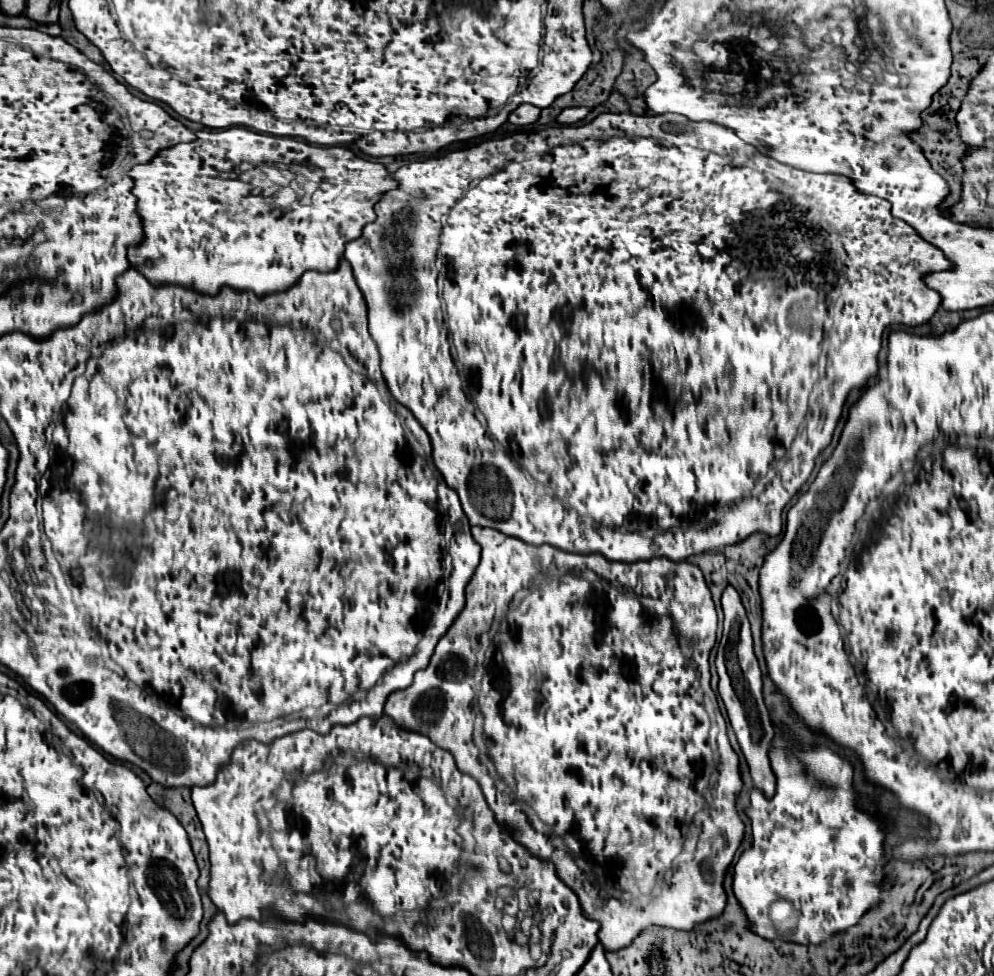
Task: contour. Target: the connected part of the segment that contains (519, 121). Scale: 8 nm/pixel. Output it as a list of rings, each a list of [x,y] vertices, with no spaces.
[[[523,103],[523,105],[519,105],[515,111],[511,111],[511,115],[509,115],[509,123],[513,123],[513,125],[521,125],[521,127],[523,127],[523,125],[531,125],[531,123],[537,121],[539,113],[541,113],[539,107],[529,105],[529,103]]]

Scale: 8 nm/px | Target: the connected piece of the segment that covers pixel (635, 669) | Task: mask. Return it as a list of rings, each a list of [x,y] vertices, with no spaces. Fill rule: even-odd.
[[[475,525],[475,527],[473,527],[473,529],[471,529],[471,533],[473,533],[473,537],[475,537],[475,541],[477,541],[477,543],[479,543],[479,545],[481,545],[481,563],[479,563],[479,567],[477,567],[477,571],[475,571],[475,577],[473,577],[473,579],[471,579],[471,581],[469,581],[469,585],[467,585],[467,603],[465,603],[465,609],[463,609],[463,611],[461,611],[461,613],[459,613],[459,617],[457,617],[457,619],[455,619],[455,623],[453,623],[453,625],[451,625],[451,627],[449,627],[449,631],[447,631],[447,633],[445,633],[445,635],[443,635],[443,637],[441,637],[441,639],[439,639],[439,643],[437,643],[437,647],[435,647],[435,653],[433,653],[433,657],[431,657],[431,663],[429,663],[429,665],[427,665],[427,669],[421,669],[421,671],[417,671],[417,673],[415,673],[415,681],[413,681],[413,685],[411,685],[411,687],[407,687],[407,689],[399,689],[399,691],[393,691],[393,693],[391,693],[391,695],[389,695],[389,697],[387,697],[387,703],[385,703],[385,709],[383,709],[383,715],[387,715],[387,717],[391,717],[391,719],[393,719],[393,721],[395,721],[395,723],[397,723],[397,725],[399,725],[399,727],[401,727],[401,729],[407,729],[407,731],[415,731],[415,733],[423,733],[423,735],[427,735],[427,737],[429,737],[429,739],[431,739],[431,741],[433,741],[433,743],[437,743],[437,745],[439,745],[439,747],[443,747],[443,749],[447,749],[447,751],[451,751],[451,753],[453,753],[453,757],[455,757],[455,761],[457,761],[457,767],[459,767],[459,771],[461,771],[461,773],[467,773],[467,775],[471,775],[471,777],[473,777],[473,779],[477,779],[477,783],[479,783],[479,785],[481,785],[481,789],[483,789],[483,795],[485,795],[485,799],[487,799],[487,801],[489,801],[489,809],[491,809],[491,811],[493,811],[493,815],[495,815],[495,819],[497,819],[497,821],[499,821],[499,825],[503,825],[503,827],[507,827],[507,829],[511,829],[511,831],[513,831],[513,837],[515,837],[515,839],[517,839],[517,841],[519,841],[519,843],[523,843],[523,845],[525,845],[525,847],[527,847],[527,849],[529,849],[529,851],[531,851],[531,853],[532,853],[532,854],[534,854],[534,855],[535,855],[535,856],[537,856],[537,857],[539,857],[539,858],[541,858],[541,859],[543,859],[543,860],[545,860],[545,861],[551,861],[551,863],[553,863],[553,864],[554,864],[554,865],[557,865],[557,861],[561,861],[561,857],[557,857],[557,855],[553,855],[553,853],[555,853],[555,851],[557,851],[557,849],[555,849],[555,847],[551,847],[551,845],[549,845],[549,841],[547,841],[547,839],[549,839],[549,835],[545,835],[545,833],[541,833],[541,831],[537,831],[537,829],[533,829],[533,825],[531,825],[531,819],[529,819],[529,815],[527,815],[527,813],[525,813],[525,809],[531,809],[531,811],[535,811],[535,815],[537,815],[537,817],[539,817],[539,821],[543,821],[543,823],[545,823],[545,825],[547,825],[547,827],[549,827],[549,829],[551,829],[551,833],[553,833],[553,835],[559,835],[559,837],[561,837],[561,841],[563,841],[563,847],[565,847],[565,849],[567,849],[567,855],[571,855],[571,857],[573,857],[573,861],[575,861],[575,863],[577,863],[577,867],[579,867],[579,869],[581,869],[581,871],[583,871],[583,875],[585,875],[585,877],[583,877],[583,885],[585,885],[585,895],[583,895],[583,897],[581,897],[581,901],[579,901],[579,903],[581,903],[581,909],[583,909],[583,915],[585,915],[585,917],[589,917],[589,919],[595,919],[595,921],[599,921],[599,925],[601,925],[601,929],[599,929],[599,941],[601,941],[601,943],[603,943],[603,947],[605,947],[605,949],[607,949],[607,951],[617,951],[617,949],[623,949],[623,947],[627,947],[627,945],[631,945],[631,943],[633,943],[633,939],[635,939],[635,937],[637,937],[637,935],[639,935],[639,933],[641,933],[641,931],[645,931],[645,929],[649,929],[649,927],[653,927],[653,925],[655,925],[655,927],[665,927],[665,929],[679,929],[679,931],[691,931],[691,929],[693,929],[693,927],[695,927],[695,925],[699,925],[699,923],[703,923],[703,921],[707,921],[707,919],[711,919],[711,917],[719,917],[719,913],[723,913],[723,909],[725,909],[725,905],[727,905],[727,897],[725,897],[725,891],[723,891],[723,877],[725,877],[725,871],[727,871],[727,867],[729,867],[729,865],[731,865],[731,861],[733,861],[733,855],[735,855],[735,851],[737,851],[737,849],[739,849],[739,845],[741,845],[741,841],[743,841],[743,837],[739,837],[739,833],[735,833],[735,831],[737,831],[737,829],[743,829],[743,833],[745,833],[745,825],[743,825],[743,821],[741,821],[741,819],[739,819],[739,815],[737,815],[737,811],[735,811],[735,799],[737,799],[737,793],[741,793],[741,791],[743,791],[743,781],[741,781],[741,777],[739,777],[739,775],[741,775],[741,773],[739,773],[739,755],[737,755],[737,753],[735,753],[735,751],[733,751],[733,747],[731,747],[731,743],[729,743],[729,739],[727,739],[727,733],[725,733],[725,721],[723,721],[723,717],[721,717],[721,713],[719,713],[719,711],[717,711],[717,723],[719,723],[719,737],[717,737],[717,743],[719,743],[719,753],[718,753],[718,750],[717,750],[717,759],[716,759],[716,761],[715,761],[715,755],[713,755],[713,751],[711,751],[711,745],[709,745],[709,727],[711,727],[711,721],[709,721],[709,715],[707,715],[707,711],[705,711],[705,707],[703,707],[703,691],[704,691],[704,694],[705,694],[705,695],[707,695],[707,696],[709,696],[709,697],[710,697],[710,698],[716,698],[716,696],[715,696],[715,694],[714,694],[714,692],[713,692],[713,690],[712,690],[712,689],[711,689],[711,686],[710,686],[710,677],[711,677],[711,674],[710,674],[710,671],[709,671],[709,666],[708,666],[708,665],[707,665],[707,664],[706,664],[706,663],[705,663],[705,665],[700,665],[700,663],[698,663],[698,665],[697,665],[697,669],[695,669],[695,665],[691,665],[691,661],[689,661],[689,657],[687,657],[687,655],[685,655],[685,653],[683,653],[683,649],[681,649],[681,637],[685,637],[685,639],[689,639],[689,641],[691,641],[691,645],[693,645],[693,649],[695,649],[695,656],[694,656],[694,657],[695,657],[695,660],[696,660],[696,661],[697,661],[697,662],[699,662],[699,661],[698,661],[698,655],[699,655],[699,657],[703,657],[703,655],[707,655],[707,659],[709,659],[709,651],[711,651],[711,649],[713,649],[713,645],[715,645],[715,629],[717,629],[717,627],[718,627],[718,616],[717,616],[717,612],[716,612],[716,608],[715,608],[715,604],[714,604],[714,602],[713,602],[713,599],[711,599],[711,593],[709,593],[709,589],[707,589],[707,585],[705,585],[705,581],[703,581],[703,573],[701,573],[701,569],[699,569],[699,567],[695,567],[695,565],[691,565],[691,563],[687,563],[687,561],[683,561],[683,563],[673,563],[673,561],[667,561],[667,557],[655,557],[655,559],[651,559],[651,561],[638,561],[638,562],[635,562],[635,563],[624,563],[624,562],[612,562],[612,561],[608,561],[608,560],[607,560],[607,559],[605,559],[605,558],[604,558],[604,557],[603,557],[603,556],[602,556],[602,555],[600,555],[600,554],[597,554],[597,553],[595,553],[595,554],[587,554],[587,555],[584,555],[584,554],[576,554],[576,553],[570,553],[570,552],[566,552],[566,551],[563,551],[563,550],[560,550],[560,549],[558,549],[558,548],[555,548],[555,547],[553,547],[553,546],[551,546],[551,545],[548,545],[548,544],[543,544],[543,545],[541,545],[541,546],[538,546],[538,547],[536,547],[536,546],[532,546],[532,545],[527,545],[527,543],[523,543],[523,541],[519,541],[519,539],[517,539],[517,537],[511,537],[511,535],[505,535],[505,533],[501,533],[501,531],[497,531],[497,529],[491,529],[491,527],[479,527],[479,525]],[[585,569],[589,569],[589,570],[592,570],[592,571],[593,571],[593,572],[594,572],[594,573],[596,573],[596,574],[597,574],[597,575],[599,575],[599,576],[600,576],[600,577],[602,577],[602,578],[605,578],[605,579],[601,579],[601,581],[597,581],[597,583],[591,583],[591,581],[587,581],[587,579],[583,579],[583,577],[581,577],[581,575],[577,575],[577,574],[580,574],[580,573],[581,573],[581,572],[582,572],[582,571],[584,571],[584,570],[585,570]],[[517,591],[519,591],[519,607],[517,607],[517,609],[513,609],[513,611],[509,611],[509,613],[507,613],[507,615],[505,615],[505,609],[507,609],[507,603],[509,603],[509,601],[511,601],[511,599],[513,599],[513,595],[515,595],[515,593],[517,593]],[[646,598],[647,598],[647,599],[657,599],[657,601],[663,601],[663,605],[665,605],[665,607],[667,607],[667,609],[669,609],[669,613],[667,613],[667,615],[657,615],[657,613],[651,613],[651,611],[649,611],[649,609],[645,609],[645,607],[643,607],[643,606],[644,606],[644,602],[643,602],[643,601],[644,601],[644,599],[646,599]],[[493,621],[501,621],[501,623],[499,623],[499,629],[497,629],[497,633],[495,633],[495,635],[493,635],[493,639],[491,639],[491,647],[489,647],[489,651],[487,651],[487,659],[489,659],[489,669],[485,669],[485,675],[483,675],[483,679],[481,679],[481,693],[479,693],[479,697],[477,697],[477,707],[479,707],[479,711],[481,711],[481,713],[497,713],[497,719],[499,719],[499,721],[495,721],[495,719],[489,719],[489,717],[487,717],[487,719],[485,719],[485,721],[483,721],[483,729],[485,729],[485,735],[487,735],[487,751],[489,751],[489,759],[491,759],[491,763],[493,763],[493,767],[495,767],[495,773],[497,773],[497,777],[499,777],[499,779],[501,779],[501,781],[503,781],[503,785],[505,785],[505,787],[507,787],[507,789],[505,789],[505,791],[507,791],[507,797],[499,797],[499,793],[495,793],[495,777],[491,777],[491,773],[487,773],[487,765],[483,765],[483,763],[481,763],[481,761],[479,761],[479,751],[477,751],[477,747],[475,747],[475,743],[473,743],[473,721],[475,721],[475,717],[473,717],[473,713],[471,713],[471,701],[473,701],[473,697],[475,697],[475,691],[473,691],[473,679],[471,679],[471,677],[473,677],[473,671],[475,671],[475,665],[477,665],[477,663],[475,663],[475,649],[477,649],[477,637],[479,637],[479,633],[483,633],[483,631],[489,631],[489,627],[491,627],[491,625],[493,625]],[[707,789],[709,789],[709,790],[710,790],[710,792],[711,792],[711,793],[713,793],[713,800],[711,800],[711,801],[710,801],[710,802],[708,802],[708,799],[706,799],[706,796],[708,796],[708,792],[706,792],[706,791],[707,791]],[[697,813],[699,813],[699,817],[697,817],[697,819],[695,819],[695,825],[693,825],[693,827],[695,827],[695,831],[697,831],[697,837],[699,837],[699,839],[697,839],[697,851],[695,851],[695,853],[699,853],[699,841],[703,841],[703,837],[711,837],[711,841],[715,841],[715,857],[689,857],[689,859],[687,859],[687,861],[683,861],[683,865],[679,865],[679,861],[675,861],[675,859],[677,859],[677,857],[679,857],[679,855],[681,855],[681,853],[683,853],[683,851],[685,851],[685,841],[687,841],[687,835],[689,835],[689,827],[691,827],[691,823],[693,823],[693,817],[695,817],[695,815],[697,815]],[[723,833],[729,833],[729,835],[727,835],[727,843],[725,843],[725,845],[723,845],[723,843],[717,843],[717,841],[719,841],[719,837],[723,837]],[[673,861],[675,861],[675,867],[693,867],[693,871],[697,871],[697,867],[699,867],[699,877],[663,877],[663,873],[671,873],[671,869],[673,869]],[[647,893],[663,893],[663,901],[659,901],[659,897],[647,897]]]

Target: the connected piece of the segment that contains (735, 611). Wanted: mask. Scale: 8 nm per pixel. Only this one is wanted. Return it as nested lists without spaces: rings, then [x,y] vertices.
[[[727,585],[721,595],[721,607],[725,613],[723,621],[723,637],[719,641],[719,651],[715,659],[717,675],[719,675],[719,695],[725,703],[731,727],[737,735],[737,741],[741,745],[741,751],[749,763],[749,771],[753,777],[755,789],[759,789],[767,799],[775,795],[775,773],[771,769],[769,751],[773,745],[775,729],[769,719],[769,711],[763,703],[761,695],[761,669],[753,653],[753,639],[749,629],[749,619],[745,615],[745,607],[741,603],[741,597],[733,585]]]

